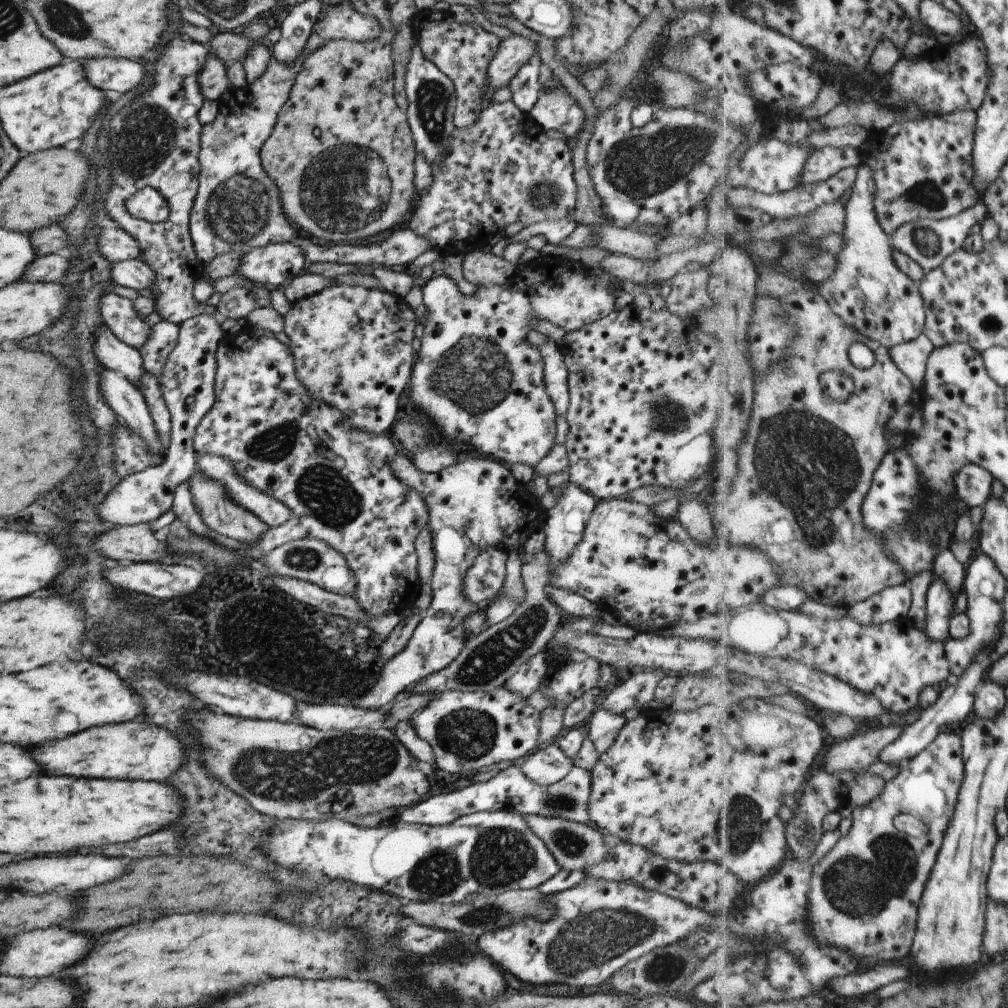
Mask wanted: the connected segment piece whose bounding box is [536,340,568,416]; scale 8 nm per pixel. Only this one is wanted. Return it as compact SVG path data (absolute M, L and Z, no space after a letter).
M547 340L540 347L536 347L542 356L544 389L553 403L557 415L563 415L568 405L568 384L563 355L558 346Z

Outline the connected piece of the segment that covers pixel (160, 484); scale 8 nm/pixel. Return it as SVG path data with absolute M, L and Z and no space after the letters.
M197 315L177 325L175 344L164 360L158 378L159 392L170 414L170 443L158 465L113 482L109 492L104 494L103 500L95 507L96 515L103 522L113 522L120 526L155 520L171 508L175 487L187 481L195 470L198 461L192 445L195 427L215 400L215 351L225 333L219 326L220 319L209 315Z

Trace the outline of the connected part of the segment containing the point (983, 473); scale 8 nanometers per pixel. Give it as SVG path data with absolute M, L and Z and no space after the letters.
M966 465L956 475L956 491L969 508L983 506L992 497L995 476L979 465Z

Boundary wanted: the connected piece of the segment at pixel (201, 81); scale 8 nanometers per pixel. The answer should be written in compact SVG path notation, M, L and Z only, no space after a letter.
M207 56L207 60L197 73L198 85L204 100L217 100L220 94L230 86L225 77L225 66L217 58Z

